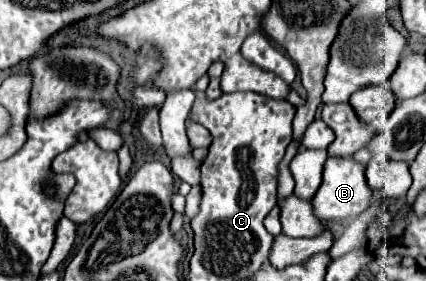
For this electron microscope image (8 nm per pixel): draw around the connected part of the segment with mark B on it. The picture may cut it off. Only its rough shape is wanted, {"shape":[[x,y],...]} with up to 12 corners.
{"shape":[[328,156],[320,192],[322,220],[362,214],[372,200],[366,166]]}

